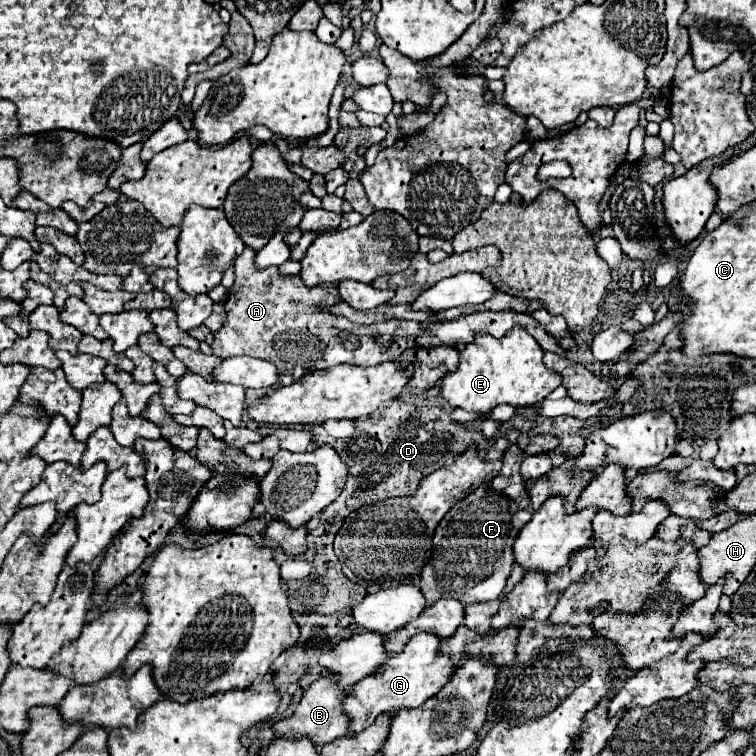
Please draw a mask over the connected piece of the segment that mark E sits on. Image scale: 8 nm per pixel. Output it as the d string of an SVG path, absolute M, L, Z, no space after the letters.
M520 326L508 330L504 338L478 334L474 342L460 352L458 370L444 376L440 396L448 400L452 408L462 408L478 418L490 416L490 412L500 404L512 408L536 406L562 384L562 378L544 366L542 356L544 350L526 330L520 330Z

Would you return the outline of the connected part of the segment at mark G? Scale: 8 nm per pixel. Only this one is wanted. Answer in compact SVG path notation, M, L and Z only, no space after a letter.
M420 632L406 644L406 648L400 654L392 656L384 666L380 666L376 674L370 674L368 678L362 678L360 682L356 682L356 686L352 686L346 692L346 698L342 702L342 712L348 714L350 718L348 734L350 736L360 734L376 720L378 714L394 712L400 708L418 708L428 698L438 694L438 690L454 674L452 660L438 652L440 644L442 644L440 638L436 638L434 634Z

